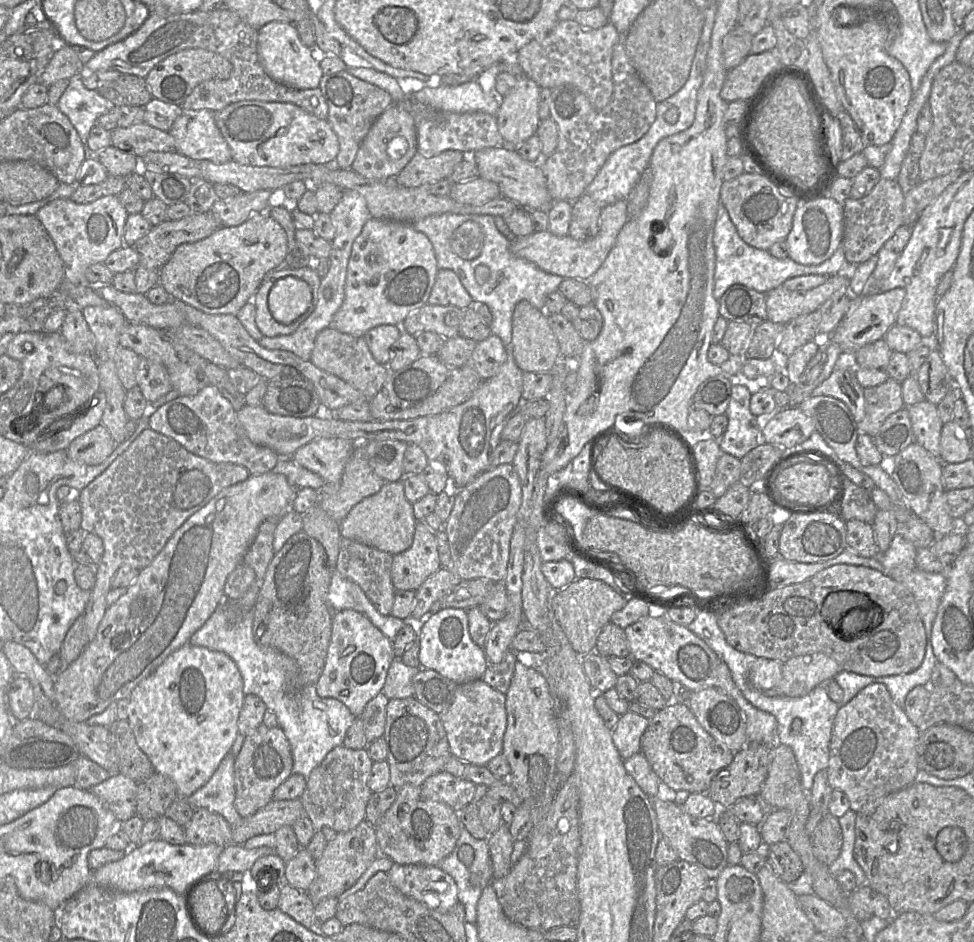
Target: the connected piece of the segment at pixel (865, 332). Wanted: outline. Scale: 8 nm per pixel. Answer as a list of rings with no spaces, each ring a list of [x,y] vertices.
[[[894,288],[883,293],[853,296],[846,314],[831,334],[831,341],[838,344],[844,353],[856,353],[863,346],[883,339],[896,324],[905,295],[903,288]]]

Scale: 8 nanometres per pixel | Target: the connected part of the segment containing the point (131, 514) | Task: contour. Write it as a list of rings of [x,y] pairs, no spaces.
[[[147,428],[102,474],[80,491],[78,500],[82,512],[81,528],[98,535],[104,545],[102,560],[95,572],[96,581],[83,614],[86,643],[94,639],[108,607],[106,596],[117,570],[124,565],[139,571],[148,566],[191,515],[204,507],[220,491],[245,481],[250,475],[248,469],[242,465],[209,461],[187,451],[174,439]]]

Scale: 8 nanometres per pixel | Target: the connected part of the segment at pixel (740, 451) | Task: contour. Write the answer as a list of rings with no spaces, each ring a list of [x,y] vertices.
[[[732,385],[731,398],[725,413],[728,426],[718,440],[722,453],[728,453],[738,459],[742,459],[763,442],[761,430],[765,419],[759,419],[751,413],[752,394],[752,385]]]

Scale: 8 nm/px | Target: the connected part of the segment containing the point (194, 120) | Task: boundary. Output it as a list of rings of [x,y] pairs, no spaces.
[[[208,109],[183,111],[168,131],[175,141],[175,151],[197,161],[207,160],[216,164],[230,161],[232,159],[230,148],[216,125],[214,115],[215,112]]]

